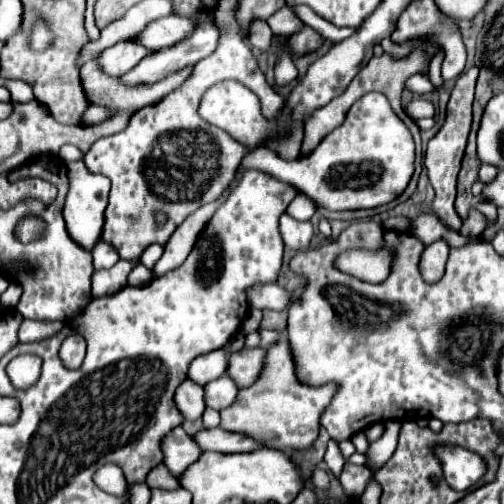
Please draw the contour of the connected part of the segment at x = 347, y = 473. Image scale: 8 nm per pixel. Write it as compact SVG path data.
M345 462L339 480L341 480L347 496L359 498L363 494L363 490L367 488L371 476L373 476L373 472L367 466L355 466L355 464Z

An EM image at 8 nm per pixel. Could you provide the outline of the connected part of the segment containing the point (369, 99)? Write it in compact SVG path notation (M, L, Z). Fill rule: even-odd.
M370 92L355 102L345 118L345 124L337 130L333 130L325 140L309 154L299 158L297 162L285 162L275 152L267 148L257 148L251 154L247 154L239 166L239 170L259 170L265 172L285 184L291 184L297 192L313 198L317 202L317 208L327 210L361 210L361 208L377 208L381 204L387 204L395 200L409 184L413 174L413 138L407 130L407 126L395 116L391 110L387 98L378 92Z

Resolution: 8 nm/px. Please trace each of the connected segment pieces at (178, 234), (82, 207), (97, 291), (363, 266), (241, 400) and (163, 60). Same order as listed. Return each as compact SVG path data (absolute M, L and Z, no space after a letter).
M221 198L213 204L205 204L201 206L195 214L191 214L169 238L163 256L159 258L159 262L155 264L155 274L161 276L177 266L181 266L181 262L185 262L189 250L193 248L193 242L197 242L197 234L201 234L201 230L205 230L205 222L209 222L209 218L213 218L213 210L217 210L217 206L221 206Z
M71 162L67 168L69 168L69 182L71 182L71 188L69 188L69 194L65 200L65 210L63 210L67 232L75 244L79 244L83 250L91 252L93 246L101 238L101 226L105 222L103 212L105 212L107 196L109 196L109 180L105 176L91 174L83 162Z
M119 260L109 270L97 270L91 280L93 296L107 296L107 294L115 294L117 290L125 288L125 280L131 270L133 270L133 264L127 260Z
M381 246L377 250L353 248L353 250L341 252L335 258L335 266L343 274L349 274L349 276L359 278L363 282L381 284L391 274L393 254L395 252L389 246Z
M281 340L267 350L267 362L261 378L253 386L243 388L235 404L221 410L221 428L227 432L249 434L255 440L265 442L265 446L283 452L305 450L319 436L319 418L333 394L335 388L331 384L313 388L297 380L289 342Z
M201 24L193 36L173 48L159 50L153 56L141 60L131 72L123 74L125 84L139 84L139 82L157 82L163 76L187 66L197 64L199 60L211 56L219 44L219 32L215 24Z

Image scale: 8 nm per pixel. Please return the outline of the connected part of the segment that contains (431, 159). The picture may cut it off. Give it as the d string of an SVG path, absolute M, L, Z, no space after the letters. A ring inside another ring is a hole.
M477 66L469 68L467 72L463 72L457 78L457 84L451 92L449 104L447 104L447 118L445 124L441 126L441 130L429 140L427 144L427 152L425 152L425 166L429 170L429 180L431 186L435 190L435 200L433 200L433 210L437 212L437 216L441 218L441 222L445 224L445 228L449 230L459 230L461 228L461 218L455 212L455 184L457 184L457 174L461 168L461 158L465 152L465 144L467 144L467 136L469 136L469 128L471 128L471 102L473 102L473 92L475 92L475 80L477 80Z

